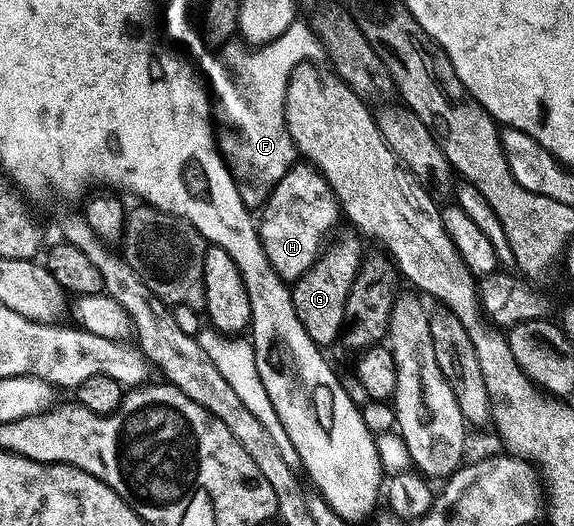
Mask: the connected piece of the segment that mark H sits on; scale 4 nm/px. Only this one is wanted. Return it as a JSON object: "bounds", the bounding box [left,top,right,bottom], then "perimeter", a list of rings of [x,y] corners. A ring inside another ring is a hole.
{"bounds":[258,162,342,284],"perimeter":[[[302,162],[269,191],[263,210],[258,225],[267,259],[284,282],[294,284],[319,262],[324,239],[342,220],[340,202],[320,171]]]}

